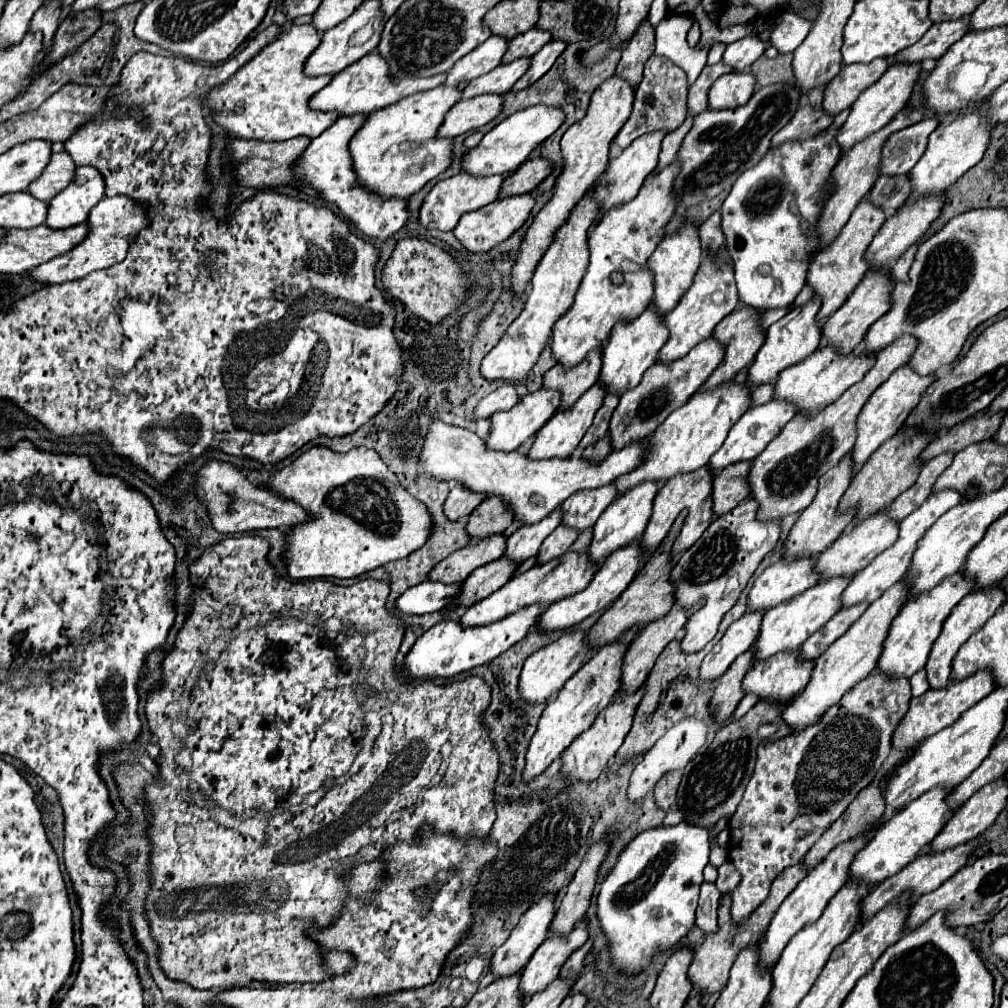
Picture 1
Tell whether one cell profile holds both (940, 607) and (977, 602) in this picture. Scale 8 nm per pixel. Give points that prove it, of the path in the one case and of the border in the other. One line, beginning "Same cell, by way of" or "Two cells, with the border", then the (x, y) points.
Two cells, with the border (925, 669), (930, 651), (934, 646), (934, 641), (942, 632), (944, 621), (950, 616), (952, 609), (974, 587)

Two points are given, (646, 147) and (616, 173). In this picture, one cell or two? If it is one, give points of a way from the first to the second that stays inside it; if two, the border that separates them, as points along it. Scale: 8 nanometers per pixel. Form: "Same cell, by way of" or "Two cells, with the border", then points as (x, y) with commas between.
Same cell, by way of (637, 164)

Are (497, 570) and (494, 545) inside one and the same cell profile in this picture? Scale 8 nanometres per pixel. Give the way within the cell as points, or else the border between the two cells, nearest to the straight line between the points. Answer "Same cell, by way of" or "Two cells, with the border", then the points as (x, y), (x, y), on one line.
Two cells, with the border (462, 584), (478, 567), (487, 565), (504, 556)

